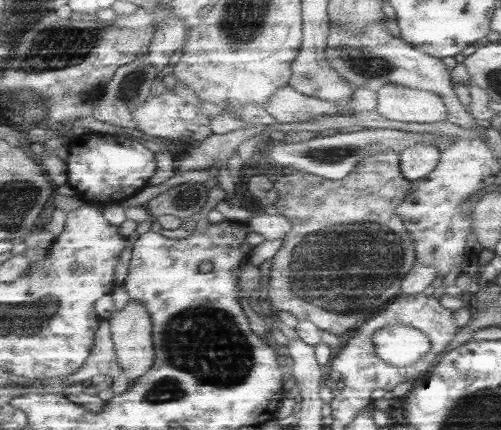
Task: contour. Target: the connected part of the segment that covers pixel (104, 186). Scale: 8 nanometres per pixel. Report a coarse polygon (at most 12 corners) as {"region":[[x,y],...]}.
{"region":[[117,134],[74,136],[67,182],[91,204],[149,186],[155,152]]}

